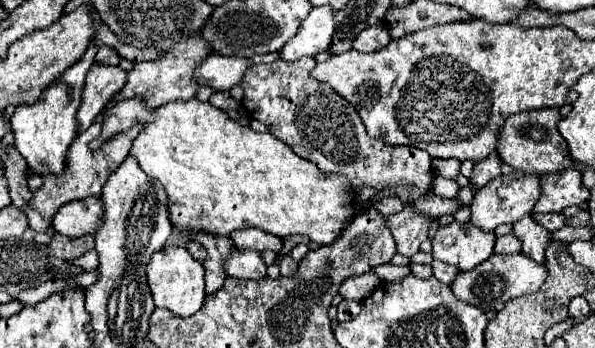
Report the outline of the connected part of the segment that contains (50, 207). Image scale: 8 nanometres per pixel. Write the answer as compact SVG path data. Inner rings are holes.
M97 116L95 122L91 124L91 128L87 128L87 132L81 132L77 136L77 140L71 144L71 148L67 152L67 168L65 168L65 174L59 176L59 178L55 178L55 176L45 176L43 178L43 186L33 192L33 196L29 200L29 208L37 210L45 220L53 220L55 212L63 204L67 204L67 202L83 200L83 198L89 198L89 196L101 196L103 184L107 184L107 176L111 176L111 172L115 172L115 168L119 164L123 164L123 160L129 156L131 142L139 134L139 126L131 128L125 134L117 134L115 138L111 138L109 142L105 142L97 152L93 152L93 150L89 150L87 144L93 138L97 138L99 132L101 132L101 116Z

